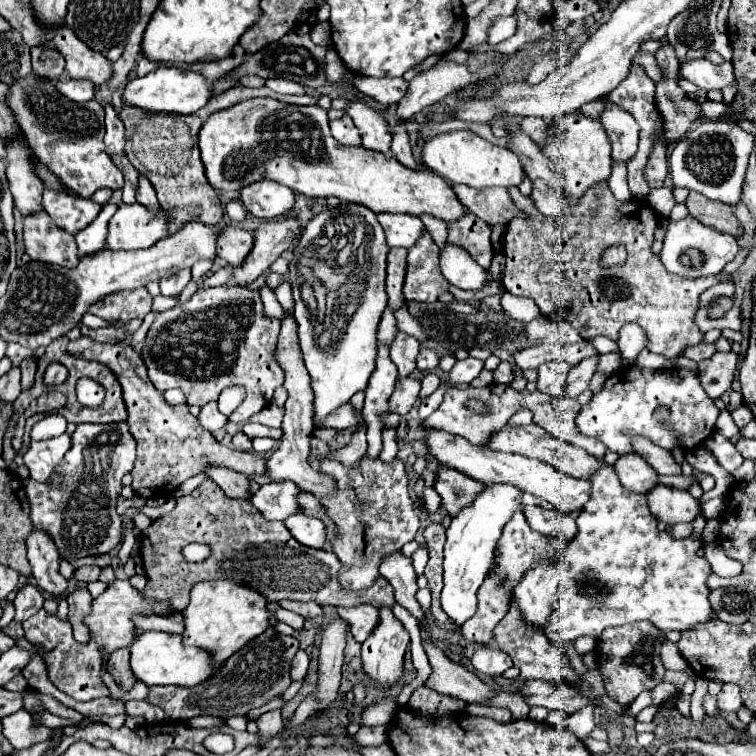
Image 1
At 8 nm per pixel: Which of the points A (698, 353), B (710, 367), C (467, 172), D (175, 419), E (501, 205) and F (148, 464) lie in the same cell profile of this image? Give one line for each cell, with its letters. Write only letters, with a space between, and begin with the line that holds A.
A
B
C
D F
E

